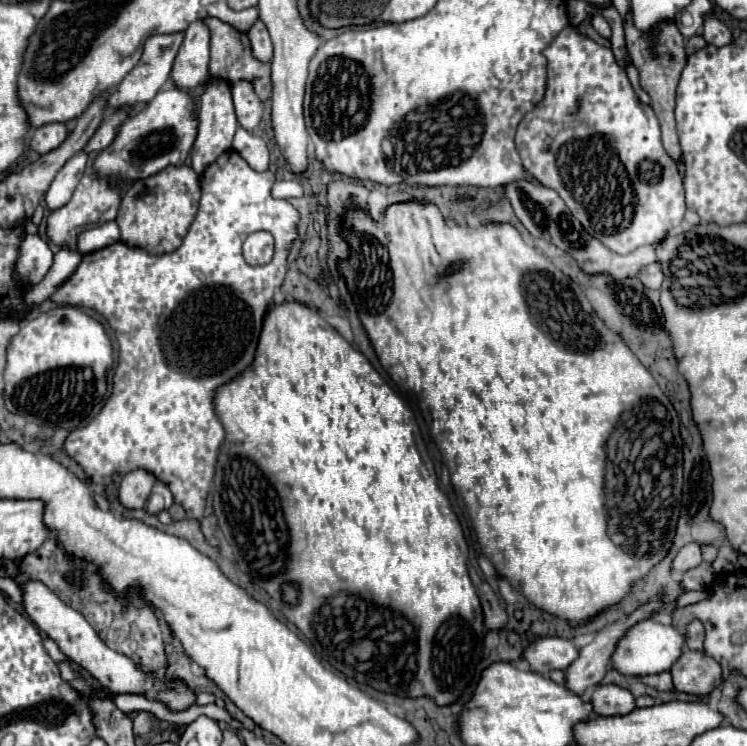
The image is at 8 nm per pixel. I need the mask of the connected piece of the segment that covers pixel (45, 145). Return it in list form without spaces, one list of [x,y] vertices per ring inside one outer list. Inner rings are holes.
[[[46,124],[36,130],[32,130],[30,136],[30,148],[38,154],[46,154],[54,148],[58,148],[66,140],[66,126],[64,124]]]

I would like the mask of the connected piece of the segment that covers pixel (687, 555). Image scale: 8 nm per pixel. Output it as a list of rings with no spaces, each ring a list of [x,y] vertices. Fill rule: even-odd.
[[[690,542],[690,544],[686,544],[686,546],[676,554],[676,558],[672,560],[672,572],[686,572],[686,570],[690,570],[690,568],[696,568],[700,562],[702,562],[700,544]]]

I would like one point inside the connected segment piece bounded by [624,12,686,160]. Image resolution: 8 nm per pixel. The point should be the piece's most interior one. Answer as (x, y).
(659, 55)

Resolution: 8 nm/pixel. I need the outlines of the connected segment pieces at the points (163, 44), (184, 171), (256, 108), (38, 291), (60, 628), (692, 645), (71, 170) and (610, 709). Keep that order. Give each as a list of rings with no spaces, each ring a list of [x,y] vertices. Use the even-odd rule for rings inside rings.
[[[182,32],[150,36],[144,44],[144,54],[140,58],[140,64],[136,64],[136,68],[132,68],[132,72],[128,72],[128,76],[120,82],[120,86],[110,94],[108,106],[120,108],[120,106],[136,106],[136,104],[150,102],[158,94],[158,90],[168,82],[170,70],[172,70],[172,64],[174,64],[174,58],[182,40],[184,40]]]
[[[190,166],[180,168],[164,168],[150,178],[136,180],[126,186],[122,204],[118,208],[116,224],[122,234],[122,242],[128,246],[136,246],[146,250],[148,254],[170,254],[174,252],[192,224],[192,216],[196,216],[200,200],[200,178],[190,170]]]
[[[244,82],[234,84],[232,96],[234,96],[238,124],[246,130],[254,130],[258,126],[258,120],[262,118],[262,102],[252,92],[252,84],[244,84]]]
[[[60,248],[44,280],[34,284],[32,292],[28,292],[28,300],[48,300],[52,292],[76,270],[76,264],[80,264],[80,254],[72,248]]]
[[[28,580],[28,582],[20,584],[20,590],[22,590],[22,598],[24,598],[22,606],[24,606],[26,614],[30,616],[30,620],[60,646],[60,650],[70,658],[70,662],[88,670],[100,682],[100,686],[106,688],[110,694],[144,694],[146,698],[164,702],[174,712],[186,710],[196,702],[196,694],[186,684],[182,684],[182,682],[168,684],[166,680],[156,680],[152,676],[144,676],[144,672],[140,672],[136,668],[136,664],[132,664],[132,660],[128,660],[128,656],[108,648],[100,640],[100,636],[94,632],[94,628],[84,620],[84,616],[80,612],[72,610],[70,606],[66,606],[46,584],[42,584],[38,580]]]
[[[692,620],[686,626],[686,646],[690,650],[700,650],[702,652],[702,642],[704,642],[704,626],[700,624],[700,620]]]
[[[82,150],[74,158],[70,158],[64,164],[64,168],[56,174],[56,178],[52,180],[52,184],[46,192],[46,204],[50,210],[64,206],[72,198],[72,192],[76,190],[82,174],[86,170],[86,160],[88,160],[88,154]]]
[[[596,686],[592,700],[590,700],[594,714],[598,716],[622,716],[632,712],[634,706],[634,696],[620,686]]]

